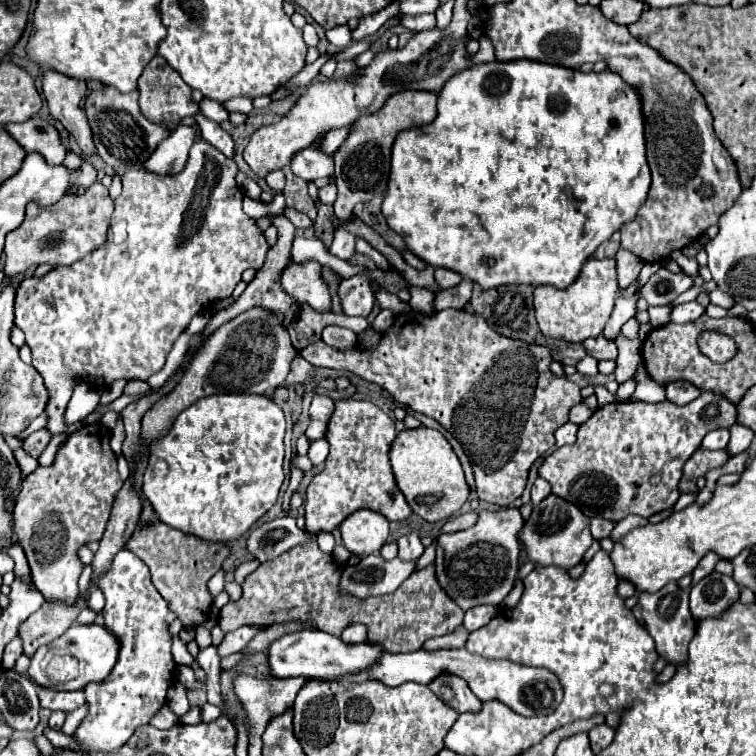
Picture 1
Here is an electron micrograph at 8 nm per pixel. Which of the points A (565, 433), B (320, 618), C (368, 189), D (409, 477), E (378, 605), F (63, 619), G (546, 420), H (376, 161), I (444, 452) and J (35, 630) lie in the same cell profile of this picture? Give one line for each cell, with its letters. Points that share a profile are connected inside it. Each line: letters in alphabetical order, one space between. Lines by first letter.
A
B E
C H
D I
F J
G

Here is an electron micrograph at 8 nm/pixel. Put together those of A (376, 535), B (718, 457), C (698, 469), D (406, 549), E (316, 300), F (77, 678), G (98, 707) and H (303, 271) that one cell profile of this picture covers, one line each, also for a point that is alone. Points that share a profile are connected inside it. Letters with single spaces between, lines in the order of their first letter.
A
B C
D
E H
F
G

